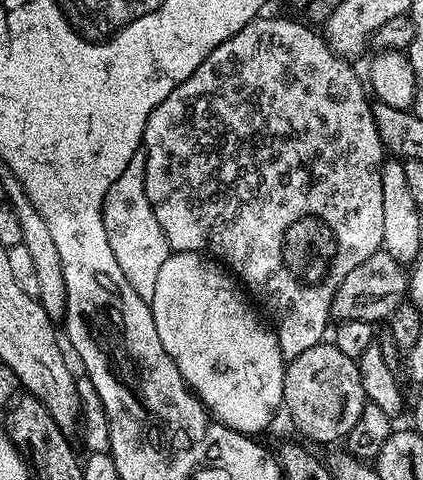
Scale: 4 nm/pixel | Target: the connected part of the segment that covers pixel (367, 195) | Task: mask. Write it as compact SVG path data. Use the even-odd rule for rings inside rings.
M260 16L254 18L249 24L245 24L245 28L241 28L241 32L237 32L229 40L225 40L217 48L213 48L213 52L209 52L209 56L197 67L193 72L193 76L189 76L177 88L173 88L173 92L169 92L169 96L165 96L165 100L161 100L161 104L157 104L157 108L149 116L149 120L145 124L145 132L143 133L142 149L147 150L147 156L142 159L144 164L145 176L145 192L149 196L149 206L155 207L157 220L160 221L161 228L167 237L168 244L172 251L190 250L198 252L204 256L210 256L218 260L242 285L245 287L246 293L265 311L266 317L269 319L270 325L273 327L279 347L283 353L284 359L290 360L301 356L301 352L320 345L324 341L323 333L327 330L327 322L332 321L331 305L333 304L333 296L337 292L337 288L341 288L341 280L345 280L345 276L349 276L349 272L353 272L353 268L357 268L357 264L361 264L365 260L369 260L369 256L373 256L384 245L383 233L384 225L384 201L382 199L382 166L385 159L385 147L381 136L377 132L377 124L375 117L371 111L373 102L369 97L368 87L351 71L352 63L348 59L336 54L331 49L331 45L322 33L314 34L310 25L304 24L302 21L294 22L291 18L267 18L268 16Z

